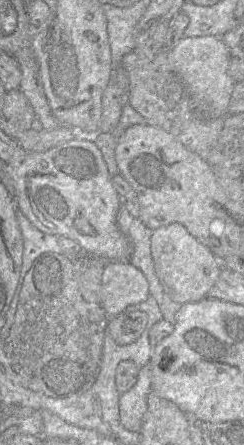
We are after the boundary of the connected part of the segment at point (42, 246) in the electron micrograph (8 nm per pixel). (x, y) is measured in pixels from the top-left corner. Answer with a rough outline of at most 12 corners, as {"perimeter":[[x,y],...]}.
{"perimeter":[[16,206],[23,237],[23,261],[17,287],[35,259],[61,253],[60,236],[38,230]]}

